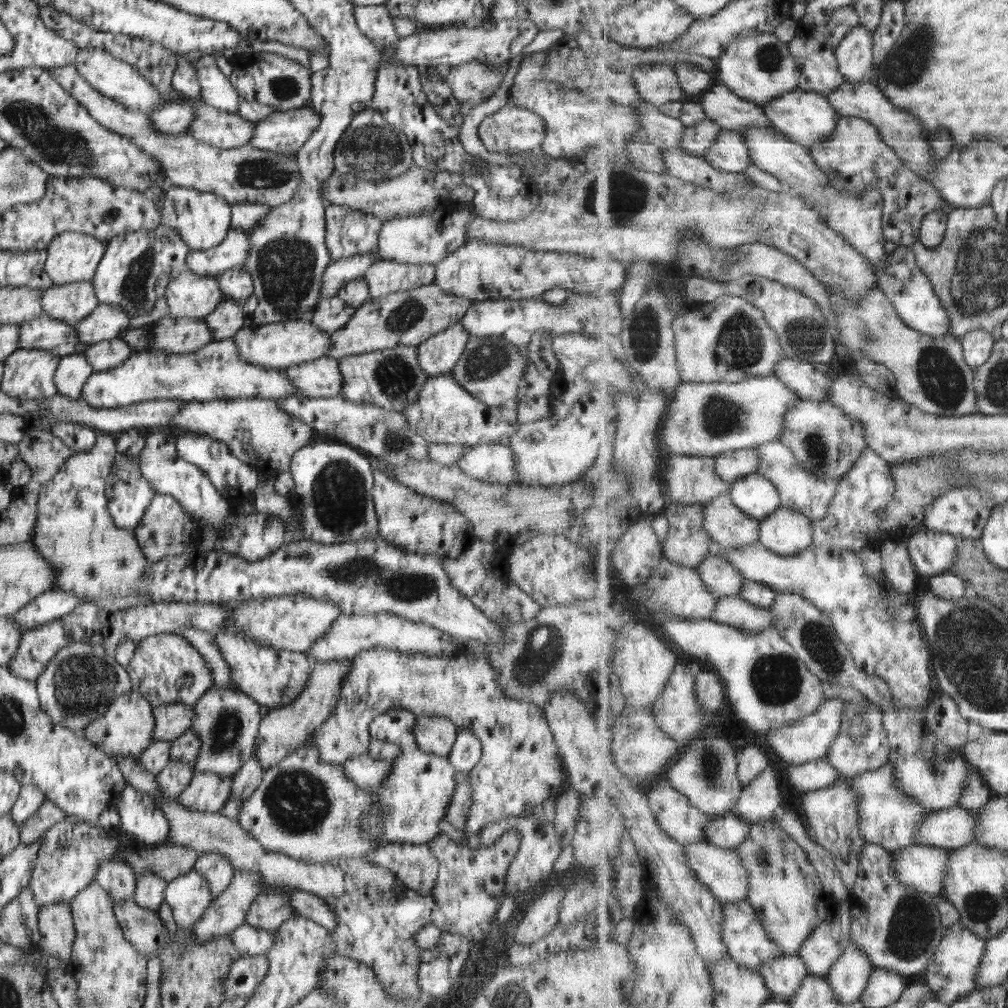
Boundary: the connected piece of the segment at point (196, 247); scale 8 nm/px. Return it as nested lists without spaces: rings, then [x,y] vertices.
[[[172,186],[163,199],[161,224],[176,230],[191,251],[207,250],[220,244],[228,235],[232,227],[231,204],[216,194]]]

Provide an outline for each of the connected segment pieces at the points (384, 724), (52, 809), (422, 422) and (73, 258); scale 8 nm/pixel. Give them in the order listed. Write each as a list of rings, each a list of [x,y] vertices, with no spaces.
[[[391,709],[379,715],[368,727],[372,739],[388,741],[401,749],[401,756],[391,763],[388,779],[371,790],[374,801],[367,812],[367,820],[363,822],[373,839],[379,842],[377,847],[393,842],[421,845],[436,838],[441,834],[438,824],[445,817],[456,791],[457,772],[448,757],[438,757],[418,748],[412,734],[414,718],[415,715],[406,709]]]
[[[44,798],[42,806],[36,813],[27,818],[19,829],[20,843],[30,846],[42,838],[45,832],[52,828],[57,822],[62,822],[67,818],[67,814],[56,806],[48,798]]]
[[[449,373],[428,378],[416,402],[401,413],[412,430],[424,440],[434,444],[459,444],[466,447],[476,444],[498,443],[502,436],[511,436],[519,429],[517,411],[511,405],[489,407],[464,390]]]
[[[58,234],[46,249],[45,272],[54,285],[91,281],[104,257],[105,245],[86,234]]]

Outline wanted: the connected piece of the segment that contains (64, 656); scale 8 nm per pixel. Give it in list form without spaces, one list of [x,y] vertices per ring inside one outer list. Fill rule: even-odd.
[[[74,642],[68,643],[50,659],[35,682],[40,709],[56,725],[73,732],[82,732],[104,715],[116,697],[133,690],[127,670],[115,659],[112,652],[100,645]]]

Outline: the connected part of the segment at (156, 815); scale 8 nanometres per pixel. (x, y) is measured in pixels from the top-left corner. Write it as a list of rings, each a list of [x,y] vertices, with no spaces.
[[[127,785],[115,804],[120,814],[120,830],[146,846],[166,844],[169,820],[149,795]]]

